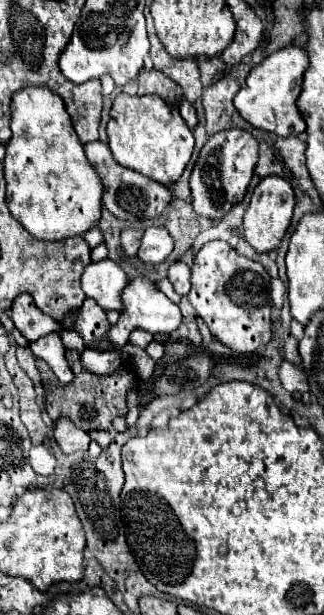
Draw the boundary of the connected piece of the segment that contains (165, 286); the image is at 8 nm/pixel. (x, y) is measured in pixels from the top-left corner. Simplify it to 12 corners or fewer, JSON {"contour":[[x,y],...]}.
{"contour":[[168,279],[158,281],[158,289],[172,301],[180,303],[182,297],[174,291]]}

